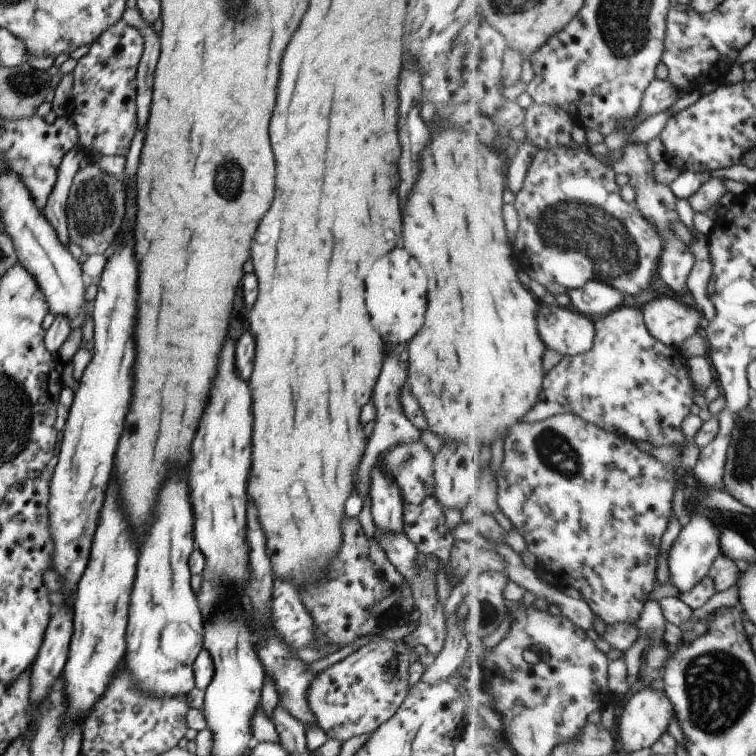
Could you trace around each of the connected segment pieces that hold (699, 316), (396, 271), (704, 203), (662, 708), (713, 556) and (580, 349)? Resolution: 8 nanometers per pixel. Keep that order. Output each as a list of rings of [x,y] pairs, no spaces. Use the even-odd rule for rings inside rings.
[[[666,296],[648,303],[645,308],[649,330],[666,345],[680,347],[698,334],[704,315],[679,296]]]
[[[396,246],[390,250],[390,254],[374,262],[374,268],[370,268],[366,278],[366,308],[370,310],[374,330],[382,336],[384,342],[395,346],[412,340],[412,336],[424,324],[426,292],[426,274],[406,248]]]
[[[713,176],[710,182],[706,182],[692,198],[688,198],[694,212],[706,213],[714,206],[719,207],[722,198],[728,193],[743,194],[750,190],[753,184],[748,182],[734,182],[734,180],[720,179]]]
[[[653,686],[638,692],[627,700],[624,706],[624,713],[618,718],[618,742],[624,744],[628,752],[638,752],[644,748],[653,748],[664,734],[670,729],[670,722],[677,714],[676,708],[665,690],[655,690]]]
[[[693,516],[692,522],[686,525],[673,544],[670,553],[670,574],[672,585],[678,589],[680,596],[694,590],[704,578],[710,575],[714,562],[722,554],[722,530],[720,526],[708,516]]]
[[[547,299],[542,308],[541,334],[549,349],[558,350],[563,356],[580,356],[594,349],[597,322]]]

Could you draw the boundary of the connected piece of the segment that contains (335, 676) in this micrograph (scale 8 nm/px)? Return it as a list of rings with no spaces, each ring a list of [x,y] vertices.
[[[410,636],[400,645],[385,639],[373,640],[316,674],[306,691],[306,700],[328,739],[346,742],[354,736],[370,734],[396,714],[410,688],[412,643]]]

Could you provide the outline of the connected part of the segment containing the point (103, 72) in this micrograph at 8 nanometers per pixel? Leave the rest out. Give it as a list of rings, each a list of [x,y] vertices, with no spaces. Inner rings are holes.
[[[122,19],[106,29],[90,46],[88,52],[77,60],[73,69],[74,82],[69,101],[68,115],[78,133],[77,151],[99,152],[102,156],[123,156],[129,153],[131,140],[137,131],[136,73],[143,55],[144,39],[139,30]]]

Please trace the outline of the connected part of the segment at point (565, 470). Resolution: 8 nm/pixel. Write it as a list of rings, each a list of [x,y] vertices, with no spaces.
[[[562,414],[536,423],[518,423],[504,439],[500,450],[501,456],[496,474],[499,482],[498,507],[515,525],[515,529],[526,538],[529,551],[542,561],[547,573],[553,573],[562,578],[570,587],[581,591],[583,598],[596,615],[606,624],[616,622],[634,624],[642,618],[650,594],[656,588],[657,571],[660,566],[662,552],[662,538],[668,532],[668,524],[675,514],[675,498],[677,496],[678,478],[675,465],[660,462],[651,452],[643,452],[636,446],[636,441],[617,434],[614,431],[602,429],[600,426],[586,422],[578,414]]]

